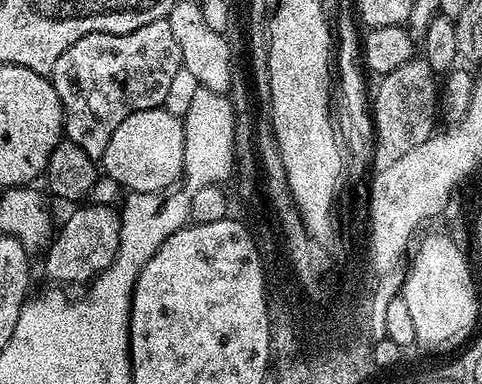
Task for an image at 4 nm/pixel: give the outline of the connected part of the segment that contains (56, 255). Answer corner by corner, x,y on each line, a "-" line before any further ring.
104,203
80,205
77,211
68,215
64,224
59,224
54,238
46,248
44,271
53,279
53,284
84,283
96,278
114,261
120,244
120,212
114,206
107,207

